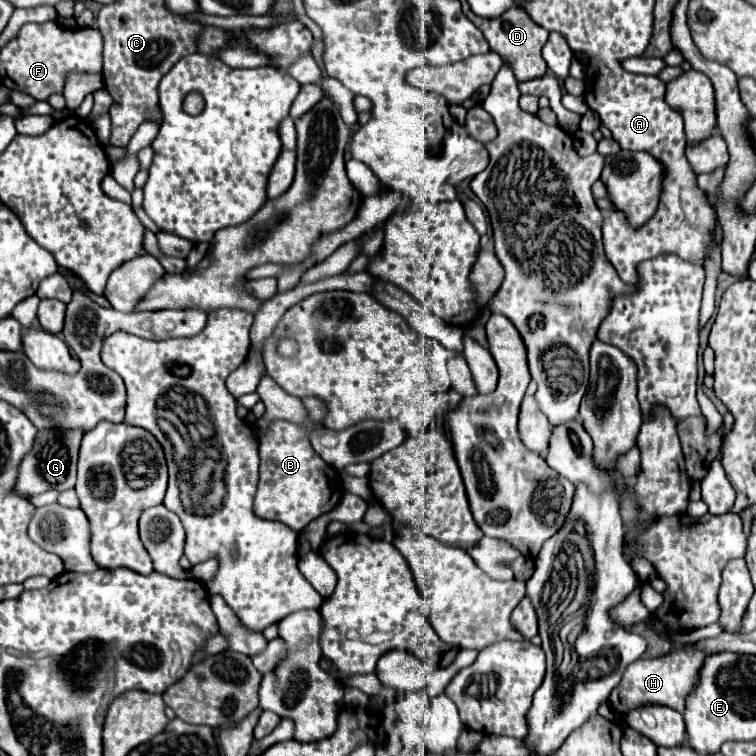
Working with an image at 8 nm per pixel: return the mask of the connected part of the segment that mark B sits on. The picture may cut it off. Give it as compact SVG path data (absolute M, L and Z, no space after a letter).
M276 420L260 440L260 482L254 512L266 520L280 520L300 532L310 520L330 512L342 498L344 482L336 468L316 456L304 424Z

